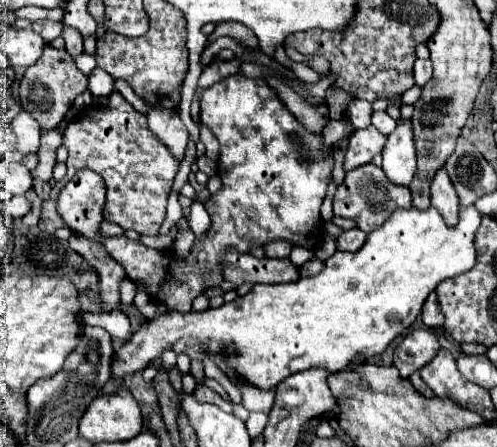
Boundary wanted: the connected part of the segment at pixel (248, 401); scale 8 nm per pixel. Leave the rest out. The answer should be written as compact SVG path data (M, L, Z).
M226 363L226 369L228 369L228 375L232 379L232 383L240 389L242 393L242 405L248 409L248 411L264 411L268 413L272 403L274 403L274 391L262 391L258 387L254 387L252 383L248 383L246 379L238 377L232 367Z

